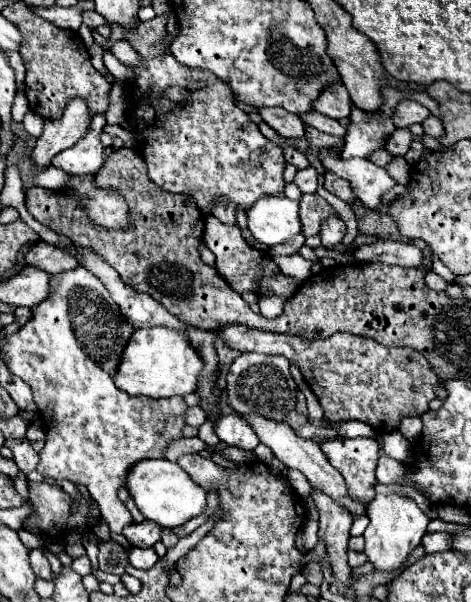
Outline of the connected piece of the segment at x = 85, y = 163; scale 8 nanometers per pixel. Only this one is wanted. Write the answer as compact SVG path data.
M96 114L92 118L90 132L72 148L56 154L52 158L52 166L64 170L70 176L96 176L96 172L104 164L104 146L98 140L98 134L102 132L106 124L104 114Z

